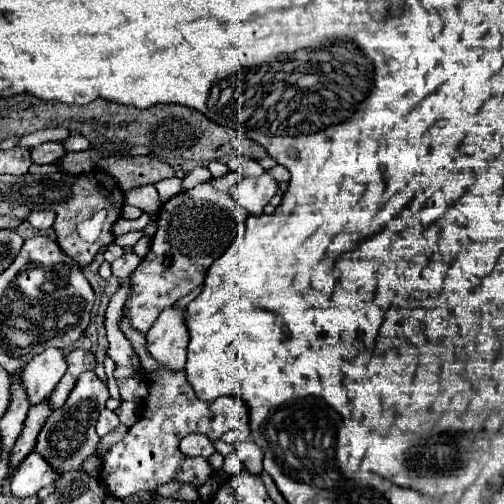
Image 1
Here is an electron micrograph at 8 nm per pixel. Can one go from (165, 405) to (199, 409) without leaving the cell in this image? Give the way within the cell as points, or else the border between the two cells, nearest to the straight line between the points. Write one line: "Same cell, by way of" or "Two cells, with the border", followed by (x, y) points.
Same cell, by way of (181, 414)

